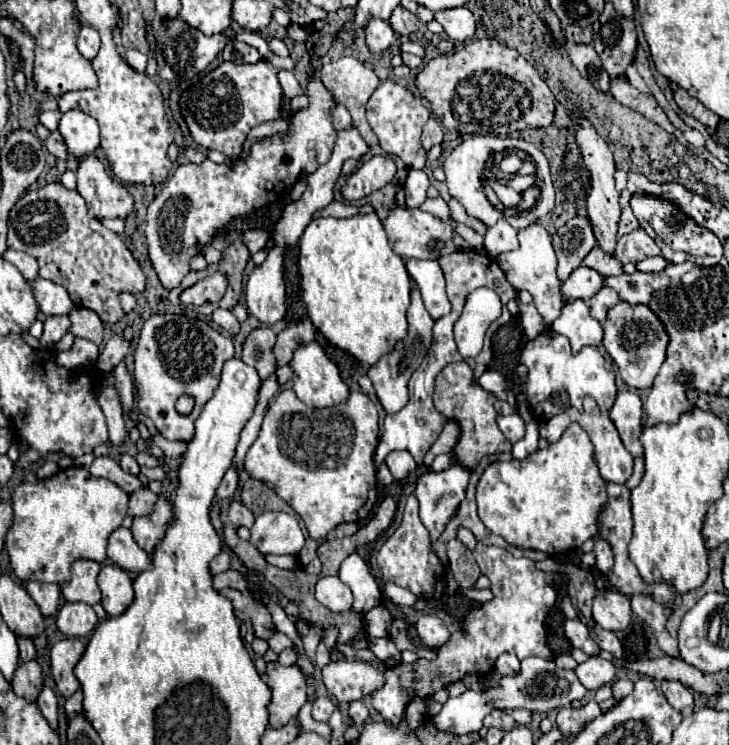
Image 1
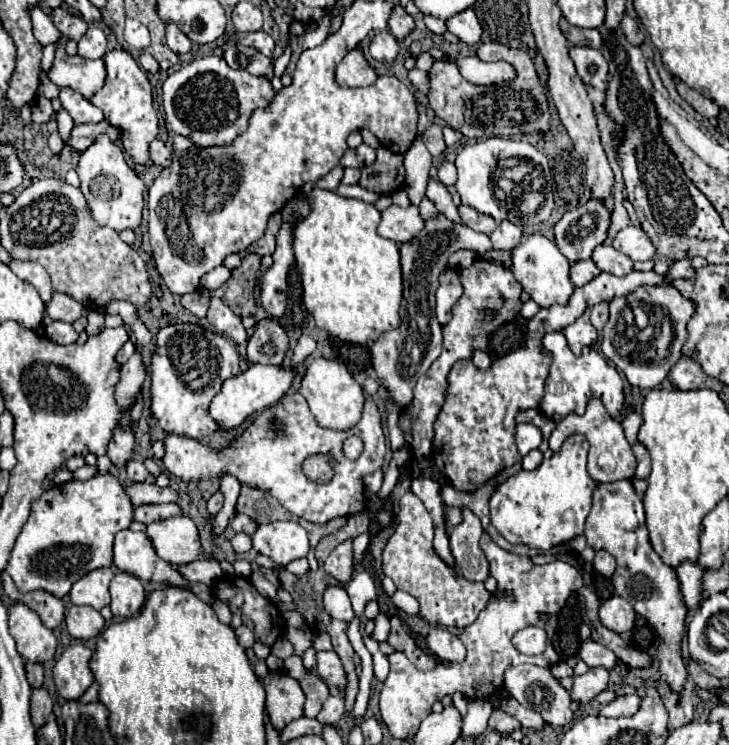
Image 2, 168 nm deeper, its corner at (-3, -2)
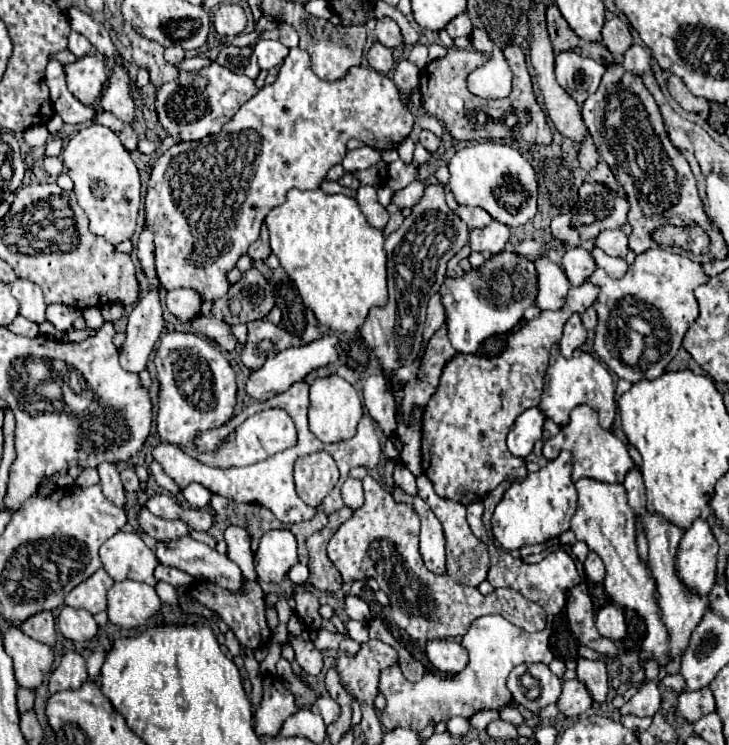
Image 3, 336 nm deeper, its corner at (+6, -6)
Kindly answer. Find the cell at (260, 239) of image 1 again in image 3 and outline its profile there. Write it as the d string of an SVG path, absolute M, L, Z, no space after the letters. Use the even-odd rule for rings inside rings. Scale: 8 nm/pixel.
M262 225L262 231L260 231L260 237L250 245L248 249L248 255L256 261L256 259L266 259L270 255L270 243L268 243L268 227Z

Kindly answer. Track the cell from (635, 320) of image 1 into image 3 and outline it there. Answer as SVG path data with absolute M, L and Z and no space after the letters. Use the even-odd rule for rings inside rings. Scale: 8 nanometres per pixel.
M650 249L636 257L636 261L628 267L628 273L622 279L612 279L604 269L596 269L590 283L600 287L598 299L594 301L594 309L598 311L596 339L594 351L596 355L612 369L620 379L630 383L638 383L642 379L658 379L666 365L678 353L682 339L688 327L698 317L698 303L694 299L694 289L708 281L700 263L690 261L688 257L668 253L664 249ZM638 321L646 321L650 331L644 335L644 351L636 365L628 365L622 361L622 349L628 345L628 329L632 329Z

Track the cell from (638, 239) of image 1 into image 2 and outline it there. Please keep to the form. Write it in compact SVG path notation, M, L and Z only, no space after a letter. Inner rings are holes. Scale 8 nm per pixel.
M627 225L615 235L613 247L623 255L631 257L633 261L647 261L655 255L655 247L649 241L647 233L635 225Z

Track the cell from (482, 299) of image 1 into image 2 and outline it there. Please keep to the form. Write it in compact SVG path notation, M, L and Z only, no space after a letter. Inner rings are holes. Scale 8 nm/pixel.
M447 269L439 277L439 289L437 289L437 319L441 325L445 325L451 319L451 307L461 297L463 287L459 283L459 275L453 269Z

